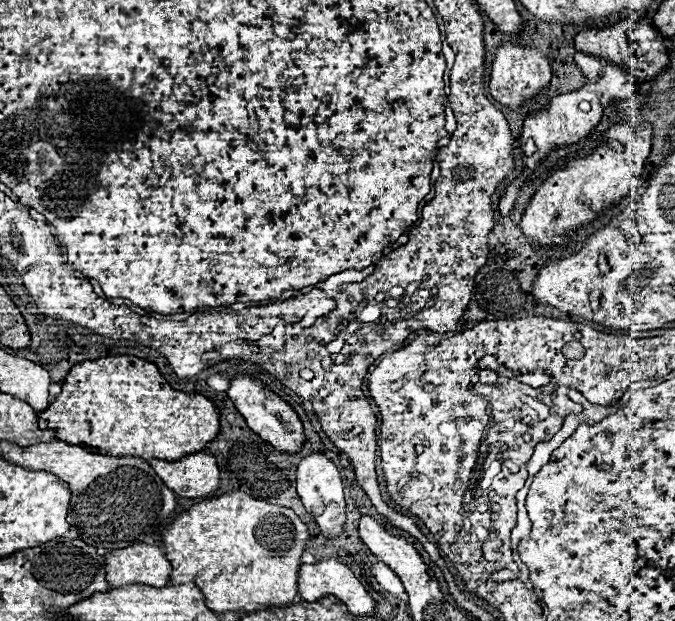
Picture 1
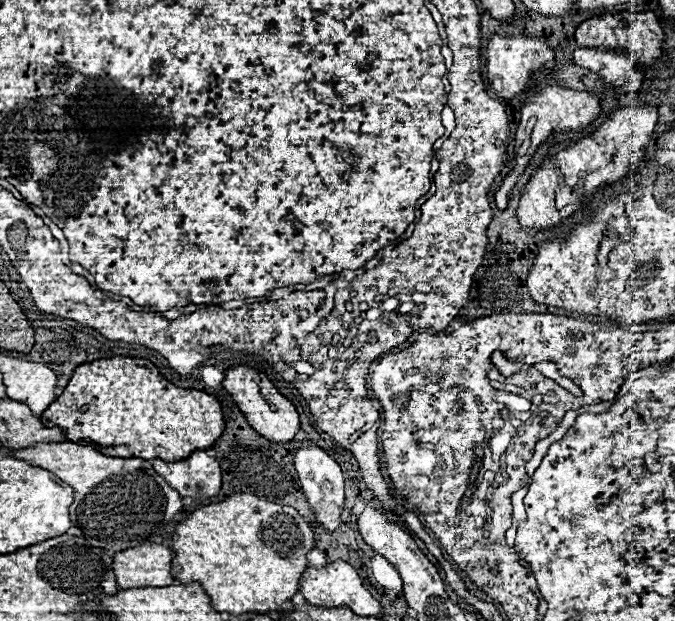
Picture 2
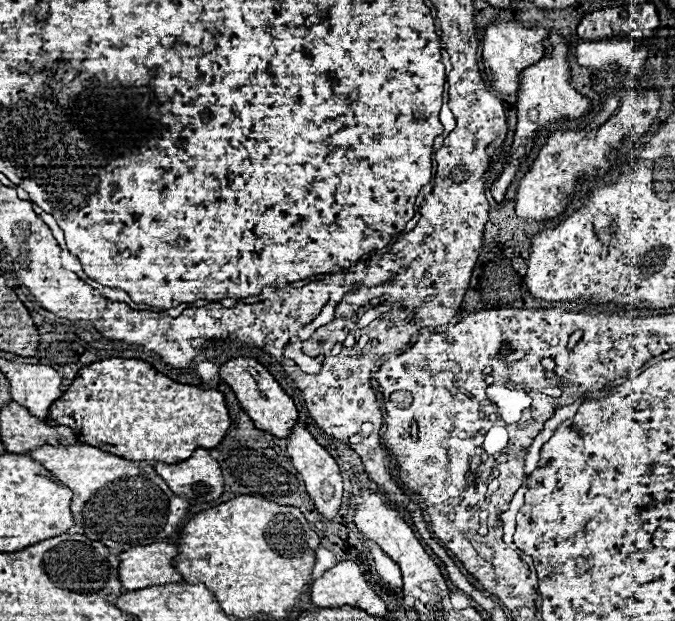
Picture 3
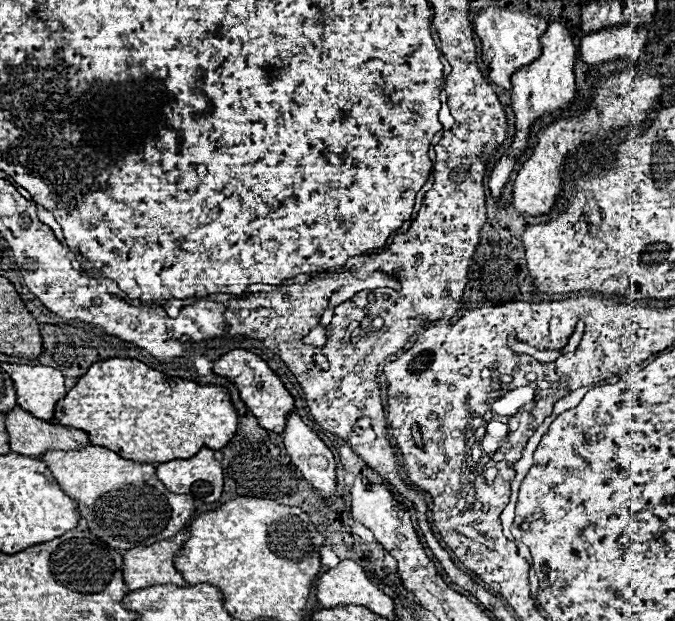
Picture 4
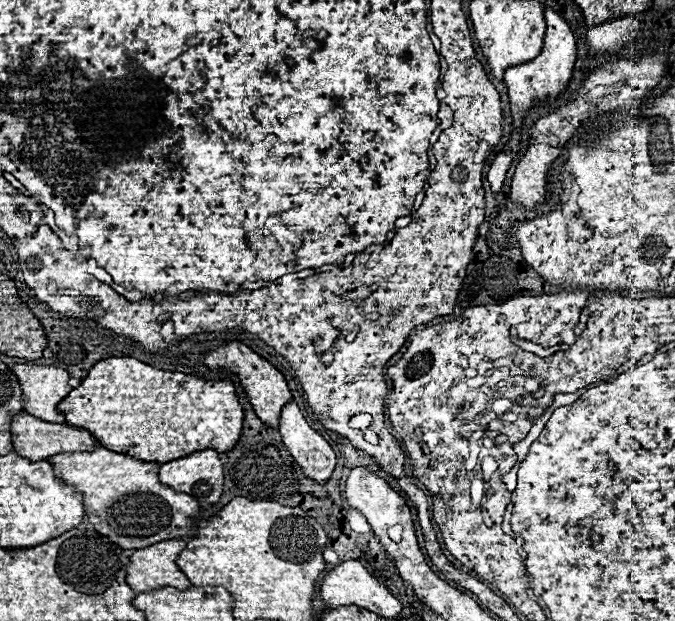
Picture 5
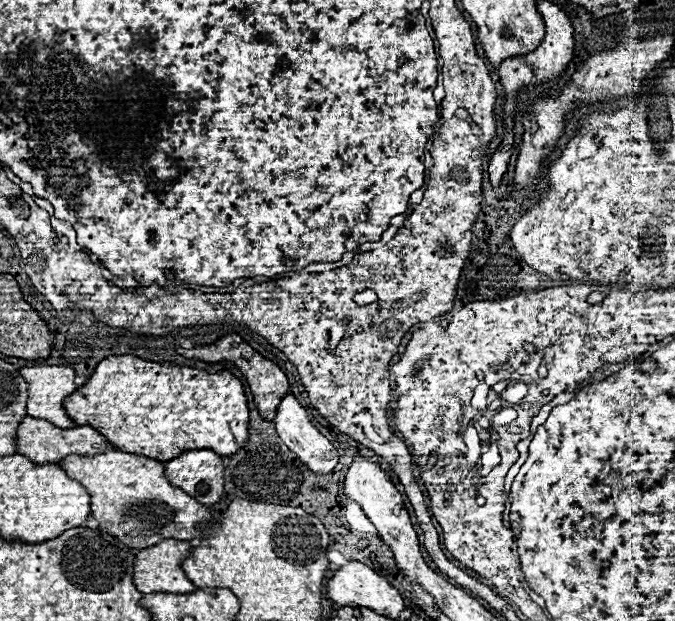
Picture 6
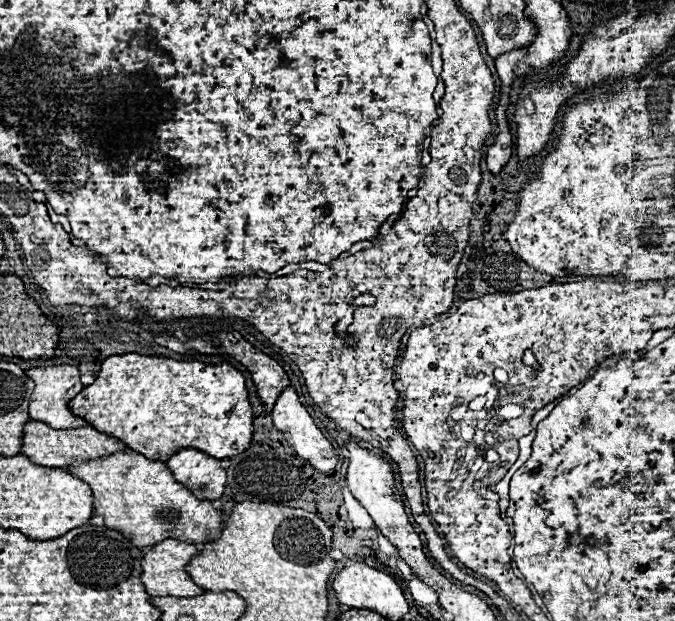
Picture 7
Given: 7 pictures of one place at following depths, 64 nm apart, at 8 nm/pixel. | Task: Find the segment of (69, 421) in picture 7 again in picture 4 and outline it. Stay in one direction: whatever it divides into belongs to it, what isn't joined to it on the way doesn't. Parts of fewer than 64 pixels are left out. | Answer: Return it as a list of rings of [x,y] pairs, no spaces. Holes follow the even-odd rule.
[[[2,362],[2,368],[10,372],[16,388],[16,400],[20,408],[26,408],[36,418],[50,420],[54,404],[66,394],[64,374],[50,366],[26,366]]]

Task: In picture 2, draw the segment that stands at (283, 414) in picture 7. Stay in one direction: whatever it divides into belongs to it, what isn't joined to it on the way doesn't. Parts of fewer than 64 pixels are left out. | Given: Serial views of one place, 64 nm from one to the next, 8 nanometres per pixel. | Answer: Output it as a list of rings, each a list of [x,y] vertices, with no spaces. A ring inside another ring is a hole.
[[[304,442],[302,446],[296,448],[294,466],[296,466],[296,472],[300,476],[302,492],[308,500],[308,508],[316,514],[318,522],[328,532],[338,530],[340,524],[342,524],[342,506],[344,506],[344,478],[342,478],[340,466],[324,450],[320,450],[320,448],[316,448],[314,444],[308,444],[308,442]]]

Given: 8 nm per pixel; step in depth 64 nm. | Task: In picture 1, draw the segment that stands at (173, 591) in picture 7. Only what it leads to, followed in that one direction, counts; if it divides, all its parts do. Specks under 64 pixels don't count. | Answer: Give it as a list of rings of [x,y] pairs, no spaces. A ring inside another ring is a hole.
[[[134,544],[120,550],[110,550],[104,556],[106,580],[110,586],[126,584],[148,584],[148,586],[166,586],[172,572],[170,562],[164,558],[164,552],[158,546]]]

